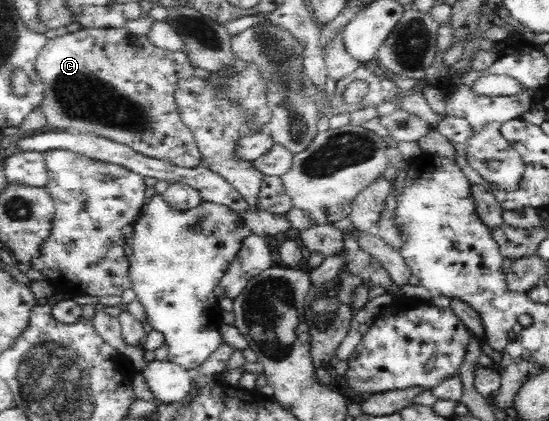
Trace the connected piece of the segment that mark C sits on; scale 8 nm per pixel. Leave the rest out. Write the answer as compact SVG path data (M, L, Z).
M82 27L78 31L68 32L65 35L56 36L51 39L49 38L38 53L34 71L39 74L42 82L46 84L40 109L45 114L47 127L53 127L53 129L55 129L55 127L57 127L57 129L69 129L69 131L75 131L75 129L77 129L79 132L93 133L99 137L110 139L115 143L122 143L123 145L129 146L138 154L147 155L147 157L169 162L179 167L196 168L201 165L201 156L196 144L196 139L194 138L193 132L189 129L189 126L186 126L185 122L180 118L176 97L174 96L177 83L179 83L181 79L193 79L196 77L195 66L189 61L185 52L161 49L153 45L147 35L135 35L130 33L127 27Z

